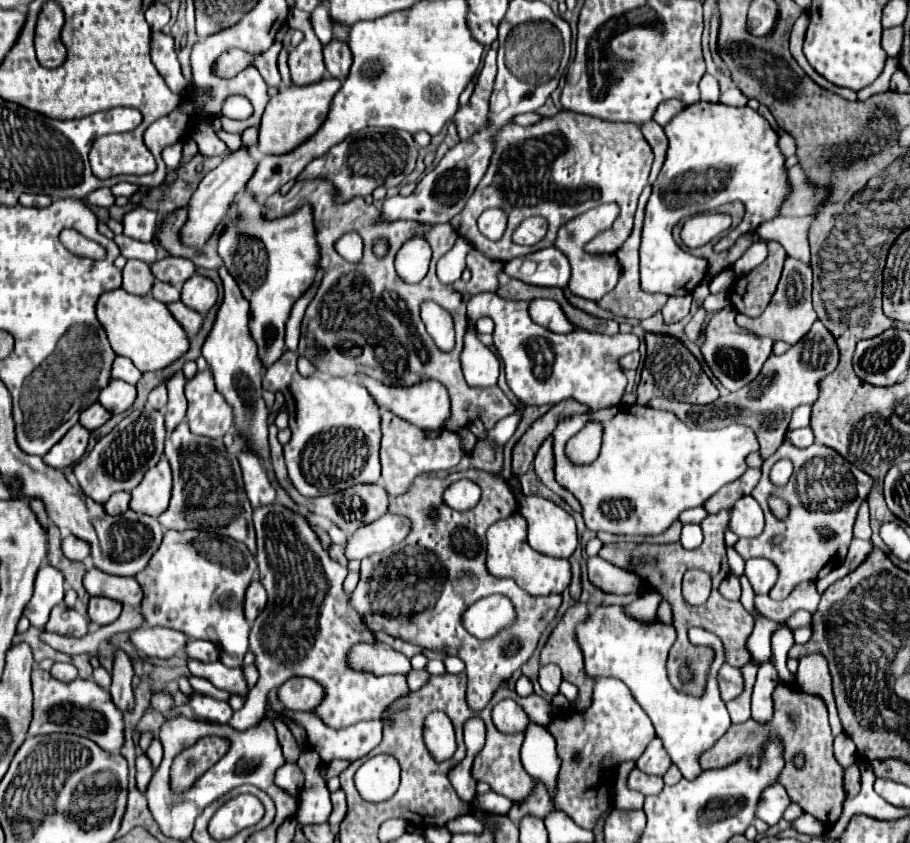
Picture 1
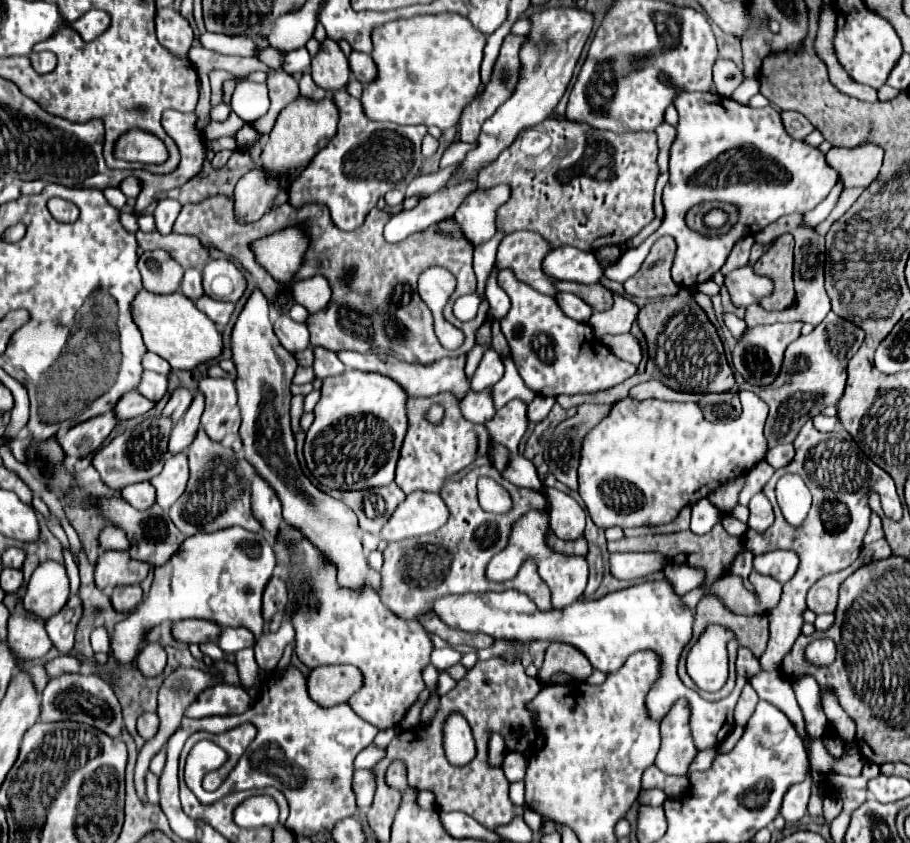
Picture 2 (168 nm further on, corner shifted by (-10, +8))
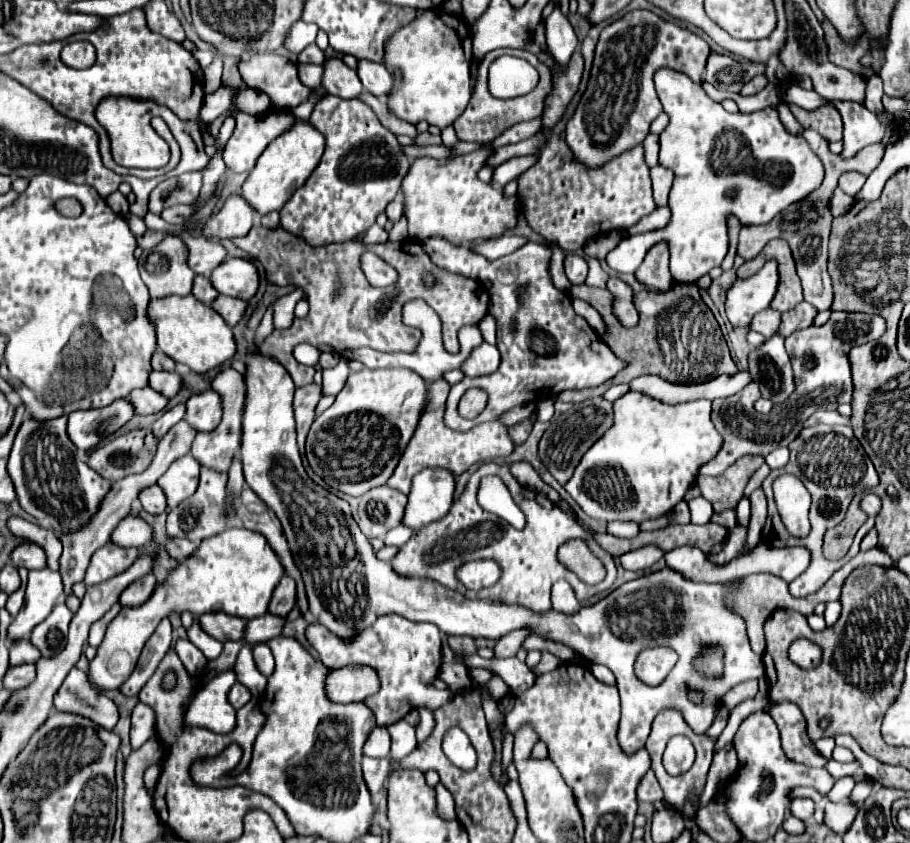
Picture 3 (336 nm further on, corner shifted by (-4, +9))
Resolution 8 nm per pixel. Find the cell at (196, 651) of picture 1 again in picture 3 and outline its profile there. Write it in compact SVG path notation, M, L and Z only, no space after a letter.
M271 613L255 617L247 623L245 641L247 643L261 643L261 641L267 641L267 639L273 639L273 637L281 635L283 625L285 625L285 617L277 617L277 615L271 615Z

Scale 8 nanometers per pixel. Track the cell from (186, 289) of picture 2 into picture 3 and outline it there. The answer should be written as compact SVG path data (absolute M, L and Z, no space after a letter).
M197 275L195 277L195 285L193 285L193 297L195 299L199 299L199 301L203 301L203 303L211 303L213 299L217 299L217 289L211 285L211 281L209 281L209 277L201 277L201 275Z

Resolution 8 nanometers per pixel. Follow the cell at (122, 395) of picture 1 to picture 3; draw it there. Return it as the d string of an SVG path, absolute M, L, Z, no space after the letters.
M151 371L149 385L165 397L175 397L183 385L183 379L175 371Z

